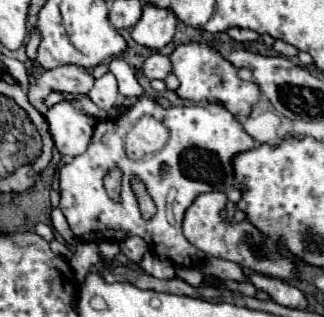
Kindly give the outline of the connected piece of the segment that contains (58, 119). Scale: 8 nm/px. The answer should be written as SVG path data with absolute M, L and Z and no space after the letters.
M62 100L48 108L46 120L52 140L62 156L78 156L88 148L96 120L88 114L78 112L70 100Z

